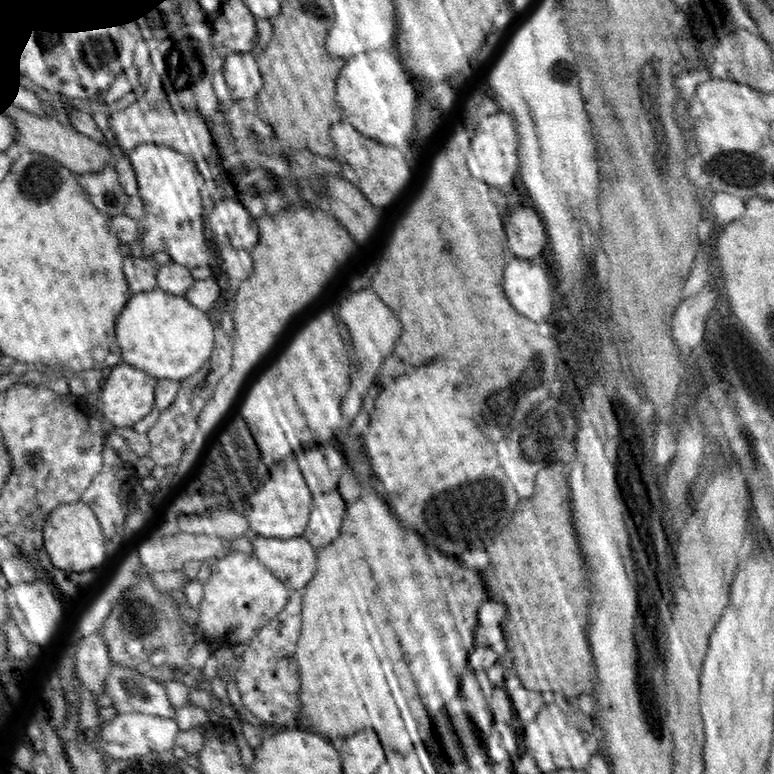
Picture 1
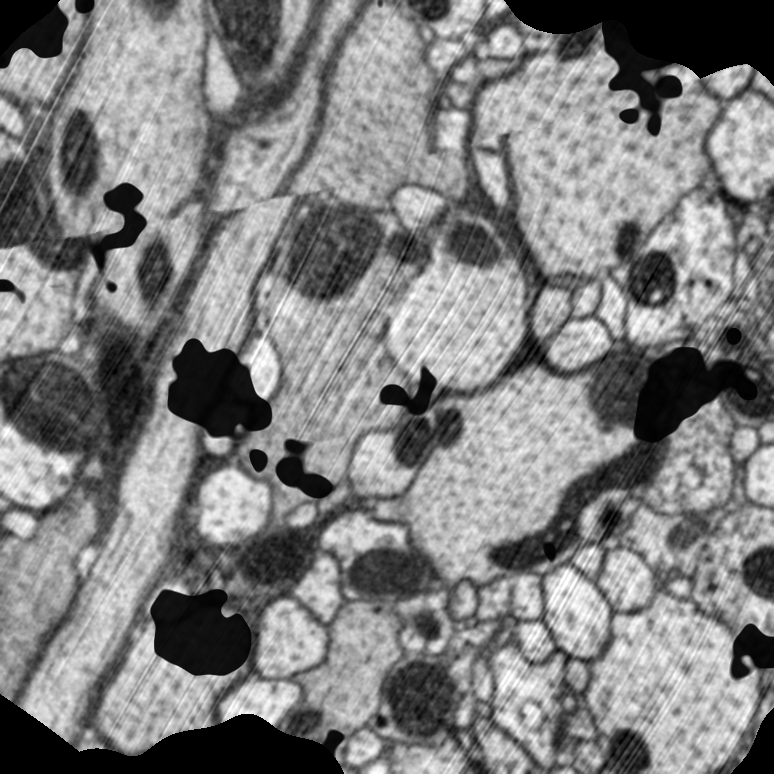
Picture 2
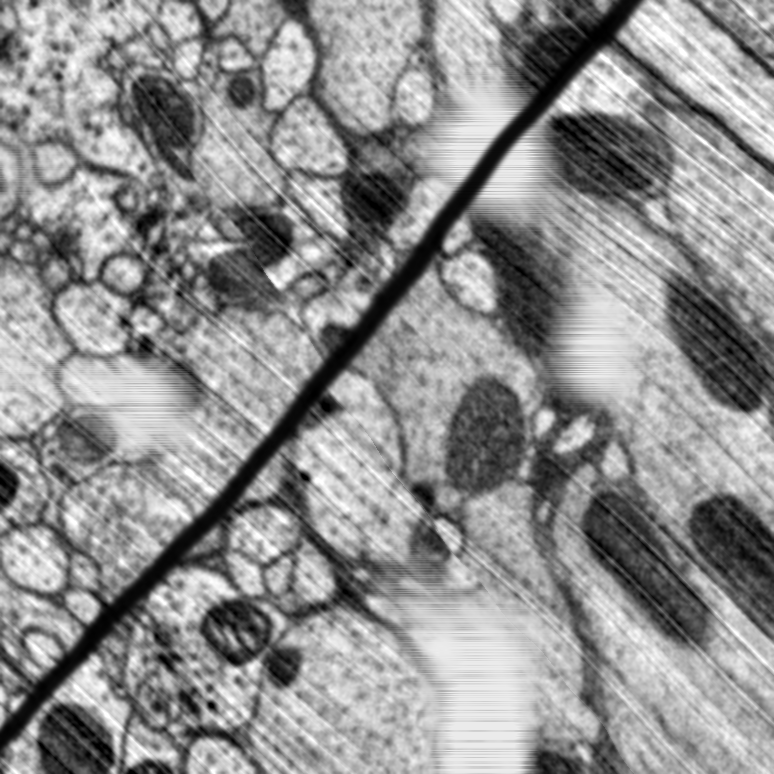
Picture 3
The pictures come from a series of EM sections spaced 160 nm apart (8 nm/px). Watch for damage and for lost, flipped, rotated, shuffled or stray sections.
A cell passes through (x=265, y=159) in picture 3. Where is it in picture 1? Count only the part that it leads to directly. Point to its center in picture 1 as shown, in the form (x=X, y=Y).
(x=298, y=100)

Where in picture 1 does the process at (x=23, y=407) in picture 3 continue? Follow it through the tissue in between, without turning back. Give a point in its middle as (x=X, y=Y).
(x=38, y=259)

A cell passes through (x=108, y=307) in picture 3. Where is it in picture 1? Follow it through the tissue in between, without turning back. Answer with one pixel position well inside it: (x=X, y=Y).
(x=166, y=335)

